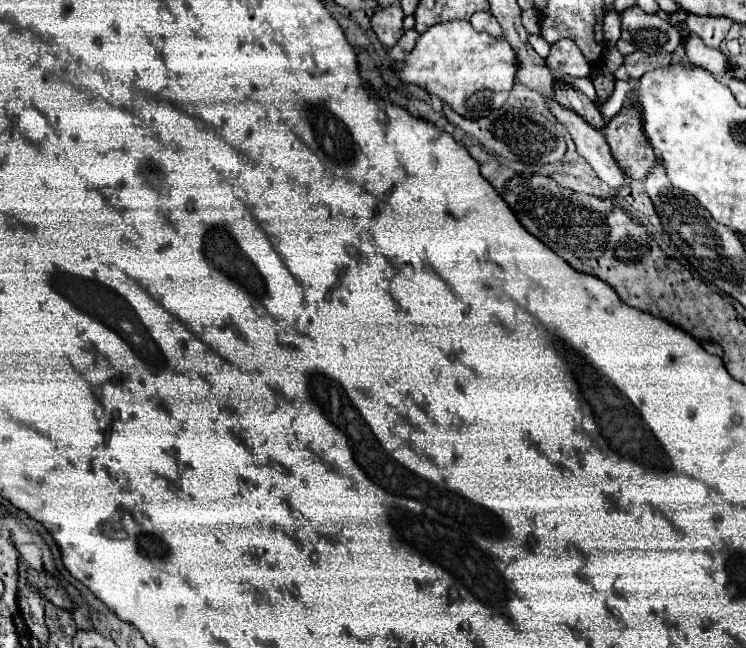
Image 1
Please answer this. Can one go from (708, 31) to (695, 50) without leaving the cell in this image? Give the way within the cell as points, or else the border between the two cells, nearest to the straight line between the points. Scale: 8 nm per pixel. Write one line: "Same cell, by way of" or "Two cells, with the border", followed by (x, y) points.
Two cells, with the border (689, 33), (696, 34), (698, 38), (702, 39), (702, 42), (704, 42), (704, 44), (708, 46), (708, 48), (713, 48), (716, 50), (720, 49)

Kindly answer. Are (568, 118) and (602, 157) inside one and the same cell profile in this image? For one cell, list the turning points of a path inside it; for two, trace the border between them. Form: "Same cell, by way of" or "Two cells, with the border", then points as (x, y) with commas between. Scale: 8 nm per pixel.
Same cell, by way of (587, 151)

